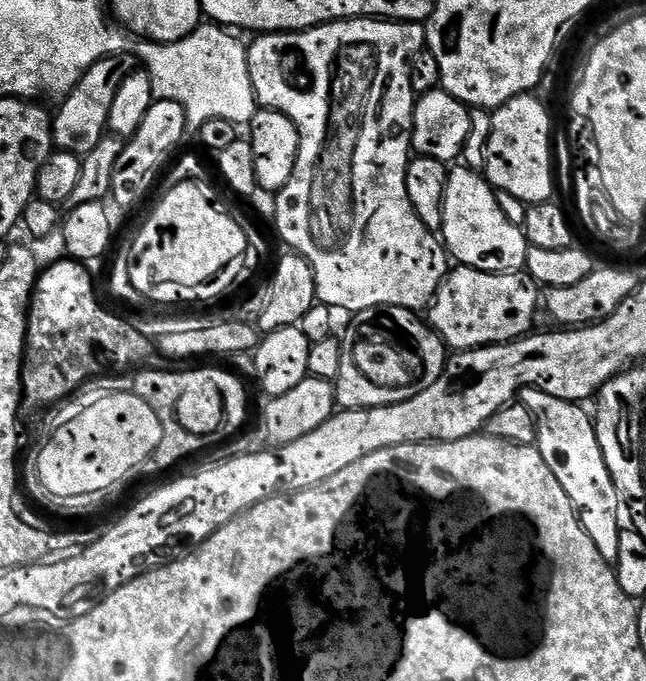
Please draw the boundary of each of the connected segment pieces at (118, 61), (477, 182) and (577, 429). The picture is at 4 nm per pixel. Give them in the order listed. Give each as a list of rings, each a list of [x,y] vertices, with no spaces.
[[[132,54],[107,56],[94,62],[94,66],[90,66],[90,70],[82,74],[72,93],[59,101],[60,109],[55,109],[52,118],[53,145],[61,152],[69,152],[81,158],[90,154],[90,150],[94,150],[94,146],[98,146],[98,142],[106,135],[110,102],[114,102],[118,86],[122,86],[122,82],[126,82],[128,75],[137,71],[137,68],[138,61]]]
[[[453,167],[448,173],[442,202],[442,243],[457,265],[483,272],[519,272],[527,265],[530,247],[523,227],[502,214],[496,189],[477,169],[476,172]]]
[[[526,388],[518,397],[519,403],[530,410],[537,422],[536,442],[534,447],[546,458],[546,466],[554,470],[554,478],[562,482],[562,490],[570,498],[580,517],[580,525],[590,534],[590,542],[594,542],[598,554],[606,558],[606,562],[615,565],[618,559],[619,534],[622,529],[622,501],[614,486],[614,478],[606,466],[606,458],[598,446],[598,434],[593,417],[583,412],[579,403],[562,398],[554,398],[554,394],[546,394],[537,388]]]

